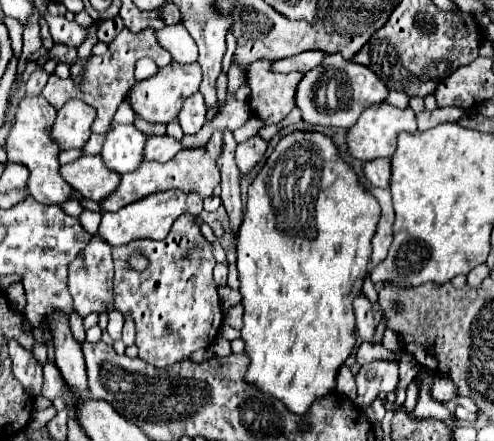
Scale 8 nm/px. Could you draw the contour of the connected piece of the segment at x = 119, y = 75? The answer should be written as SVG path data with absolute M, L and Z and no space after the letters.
M124 28L110 44L108 44L108 52L102 54L102 56L92 56L86 64L86 72L84 72L84 82L78 84L74 82L72 78L58 78L56 74L50 74L50 80L46 84L46 88L42 90L44 98L56 108L60 110L64 106L64 98L80 98L84 100L86 104L94 106L96 108L96 120L94 120L94 132L106 132L114 114L116 114L116 108L120 106L120 102L126 98L128 90L134 86L136 78L134 78L134 66L140 58L152 58L158 67L164 67L172 62L172 56L168 50L164 50L156 38L156 30L154 28L146 28L142 32L130 32L128 28Z

